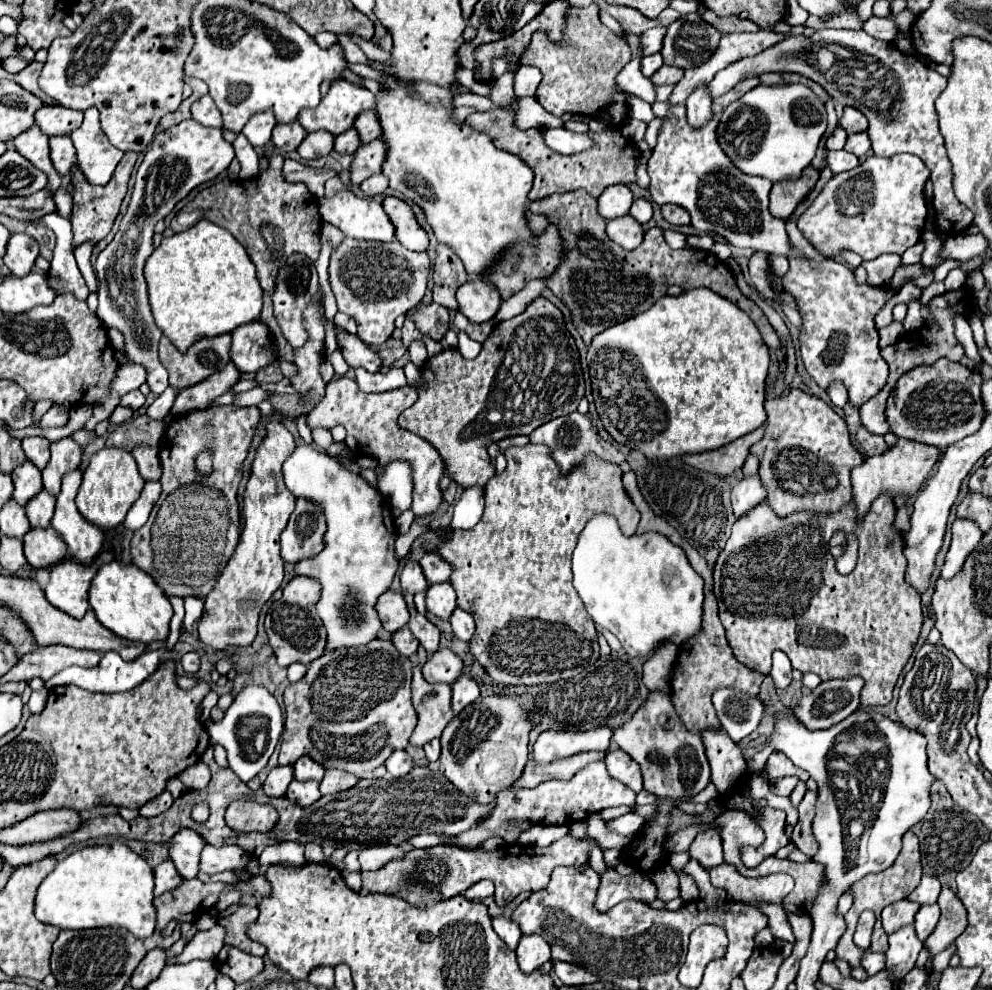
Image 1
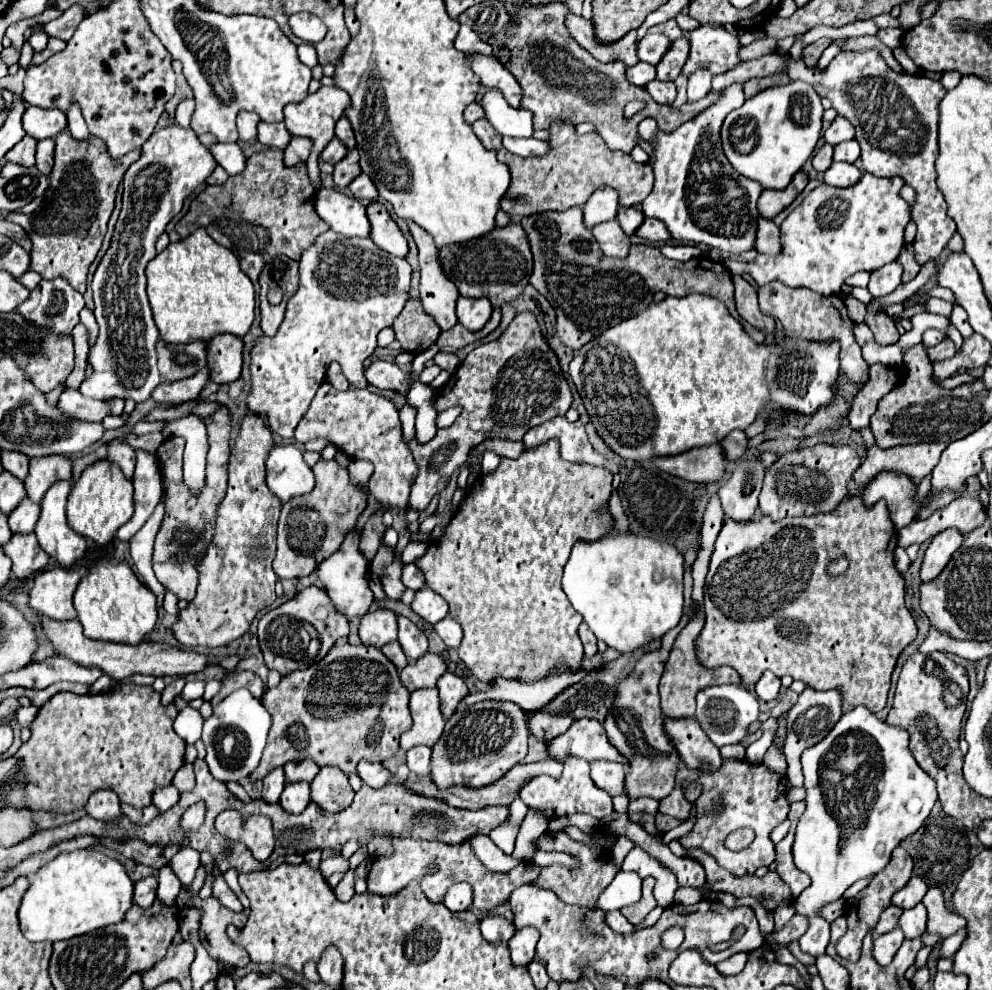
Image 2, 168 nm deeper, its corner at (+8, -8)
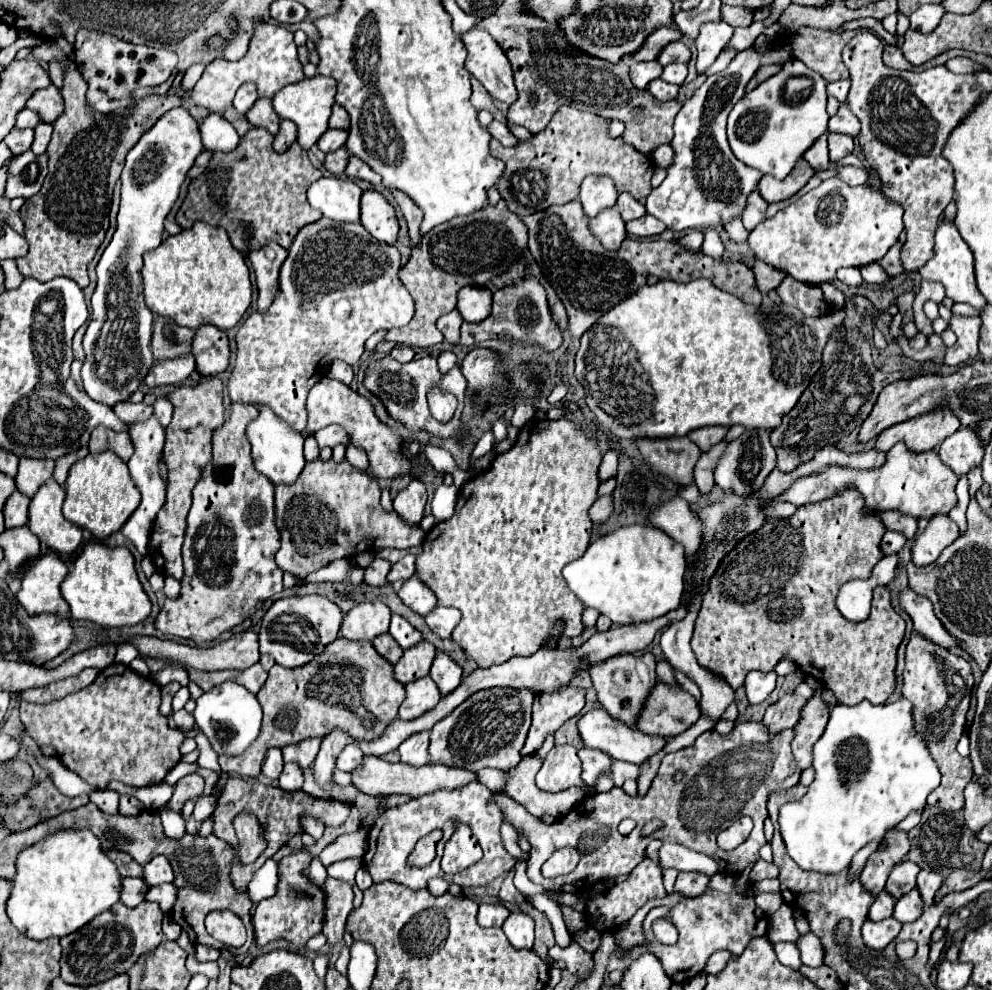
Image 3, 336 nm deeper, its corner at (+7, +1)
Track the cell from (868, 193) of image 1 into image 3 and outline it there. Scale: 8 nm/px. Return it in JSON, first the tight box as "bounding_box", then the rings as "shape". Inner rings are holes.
{"bounding_box":[748,176,904,282],"shape":[[[832,176],[790,206],[782,208],[774,218],[758,224],[758,228],[750,232],[748,246],[758,260],[800,282],[832,282],[836,270],[842,266],[862,268],[878,262],[898,242],[904,228],[902,214],[902,206],[888,200],[882,190],[876,190],[870,184],[848,186]]]}

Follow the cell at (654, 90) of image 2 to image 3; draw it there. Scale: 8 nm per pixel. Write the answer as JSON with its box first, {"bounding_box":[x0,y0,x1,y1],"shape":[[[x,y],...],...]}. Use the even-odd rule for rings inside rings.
{"bounding_box":[648,80,680,100],"shape":[[[652,80],[650,84],[648,84],[648,90],[658,98],[658,100],[672,100],[672,98],[676,98],[678,96],[678,88],[680,86],[674,86],[674,84],[670,84],[670,82],[664,82],[664,80]]]}

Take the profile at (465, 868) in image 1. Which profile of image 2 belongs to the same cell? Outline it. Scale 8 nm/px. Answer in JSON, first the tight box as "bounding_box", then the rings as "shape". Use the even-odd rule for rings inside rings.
{"bounding_box":[367,837,539,909],"shape":[[[391,837],[393,841],[393,853],[391,857],[377,857],[373,859],[371,871],[367,875],[367,891],[369,893],[377,893],[377,895],[391,895],[401,891],[409,881],[413,879],[421,879],[421,887],[425,897],[431,903],[439,903],[445,895],[445,891],[449,889],[449,885],[453,883],[469,883],[473,889],[473,905],[477,909],[493,909],[497,905],[503,905],[509,895],[513,893],[513,889],[521,887],[521,885],[529,885],[533,879],[537,879],[539,875],[539,867],[533,863],[525,863],[515,867],[509,873],[493,873],[489,869],[485,869],[485,865],[477,859],[477,855],[473,853],[469,843],[459,843],[459,845],[445,845],[445,843],[437,843],[437,841],[415,841],[415,839],[399,839],[399,837]],[[431,863],[439,865],[437,873],[429,873],[427,867]]]}

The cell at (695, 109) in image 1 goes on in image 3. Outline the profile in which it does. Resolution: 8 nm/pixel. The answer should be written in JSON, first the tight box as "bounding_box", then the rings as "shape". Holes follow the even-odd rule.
{"bounding_box":[696,22,734,76],"shape":[[[726,22],[704,24],[700,28],[700,36],[696,40],[696,50],[698,50],[696,70],[698,70],[698,76],[702,76],[714,64],[720,50],[730,42],[732,34],[734,34],[734,28]]]}

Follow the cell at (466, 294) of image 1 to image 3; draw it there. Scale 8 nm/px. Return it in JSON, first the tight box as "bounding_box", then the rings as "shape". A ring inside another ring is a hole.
{"bounding_box":[456,286,492,322],"shape":[[[466,286],[458,292],[456,308],[466,322],[482,322],[492,310],[492,292],[484,286]]]}

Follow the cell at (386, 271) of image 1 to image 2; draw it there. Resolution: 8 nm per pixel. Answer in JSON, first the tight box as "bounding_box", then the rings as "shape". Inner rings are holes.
{"bounding_box":[247,229,411,439],"shape":[[[331,229],[305,249],[299,261],[299,287],[289,299],[285,319],[273,337],[259,337],[251,347],[251,391],[247,407],[267,415],[269,429],[291,439],[321,387],[331,359],[343,367],[351,387],[365,389],[363,361],[377,347],[377,333],[391,327],[409,299],[411,265],[367,239],[337,237]]]}

